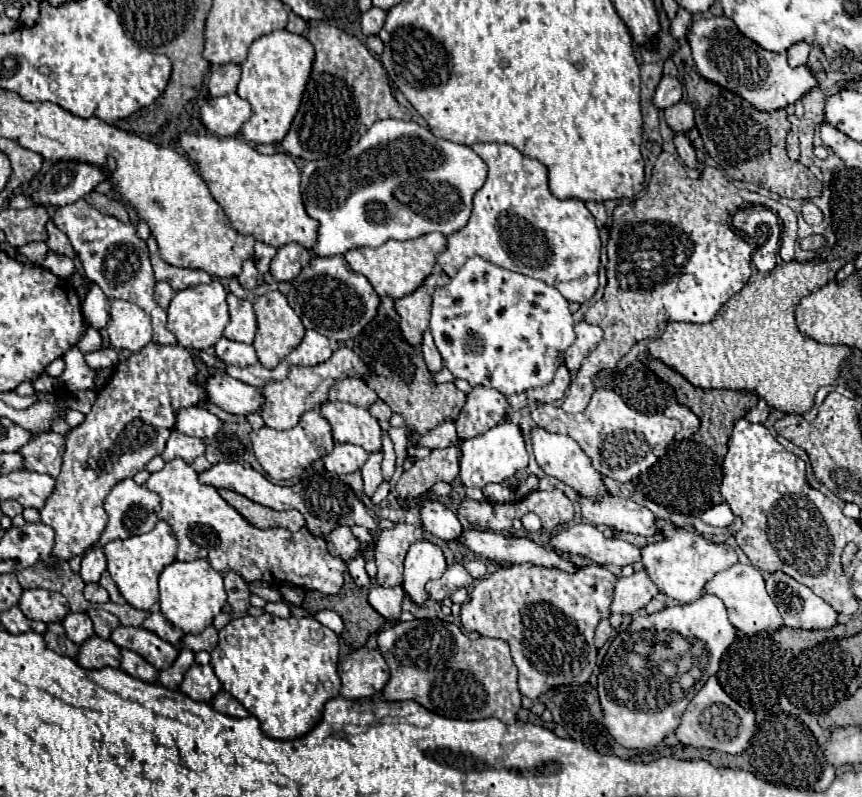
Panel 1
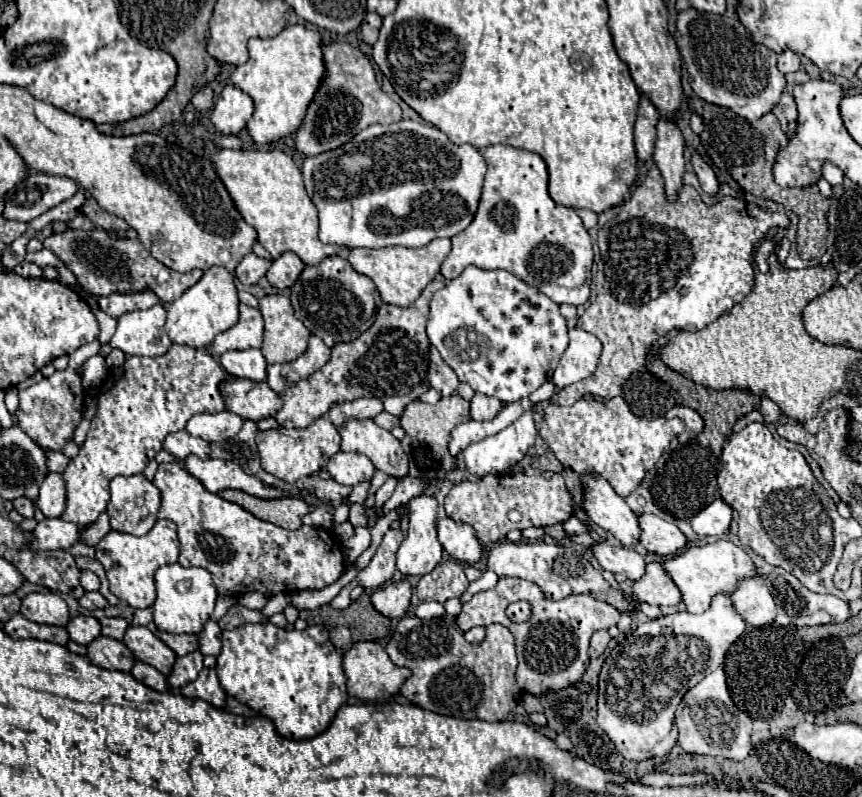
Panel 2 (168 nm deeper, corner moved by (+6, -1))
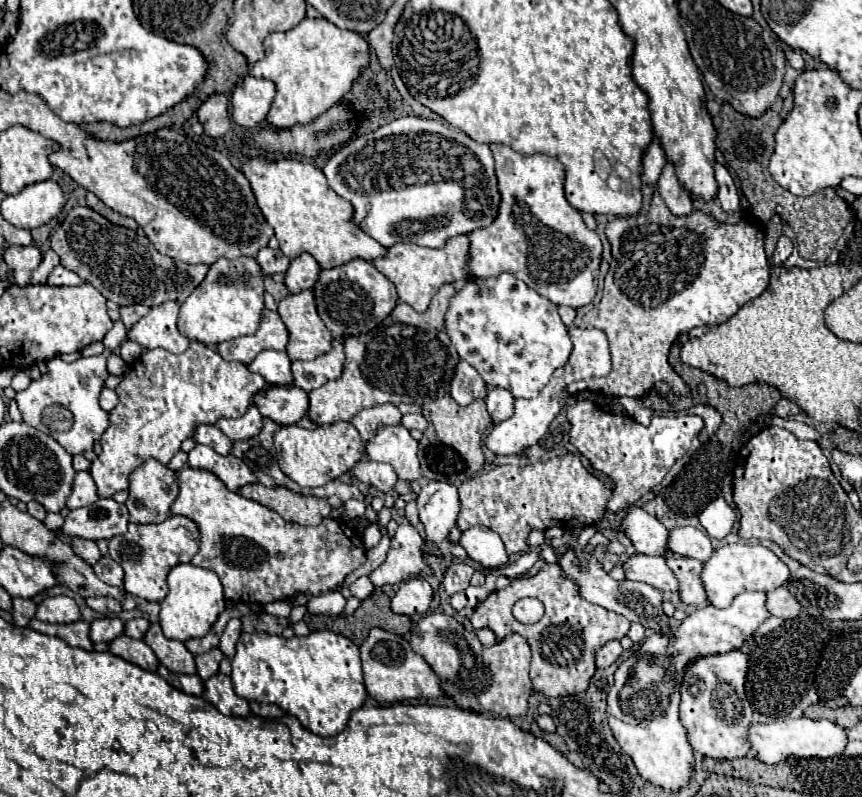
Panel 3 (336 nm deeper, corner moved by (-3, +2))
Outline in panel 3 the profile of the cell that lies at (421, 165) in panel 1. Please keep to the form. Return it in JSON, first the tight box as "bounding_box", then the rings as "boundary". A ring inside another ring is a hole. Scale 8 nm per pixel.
{"bounding_box":[323,117,499,247],"boundary":[[[399,117],[353,139],[325,159],[323,173],[327,177],[327,185],[353,205],[351,221],[383,247],[391,247],[395,243],[443,247],[445,241],[455,235],[491,225],[499,209],[499,191],[489,145],[475,143],[457,127],[423,117]],[[459,183],[469,183],[469,209],[465,205],[465,189]]]}

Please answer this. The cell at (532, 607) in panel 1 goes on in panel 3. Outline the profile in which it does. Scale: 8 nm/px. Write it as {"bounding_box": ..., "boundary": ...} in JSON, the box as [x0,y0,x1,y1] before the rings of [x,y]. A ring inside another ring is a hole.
{"bounding_box":[471,565,629,697],"boundary":[[[545,565],[535,577],[519,579],[505,589],[493,591],[475,607],[471,617],[471,625],[475,629],[489,627],[495,631],[497,639],[503,639],[507,633],[519,633],[529,641],[533,653],[529,677],[533,691],[543,693],[545,697],[563,697],[585,691],[595,673],[595,653],[609,639],[621,639],[629,631],[629,621],[623,615],[583,601],[571,585],[555,585],[555,573],[559,573],[557,565]],[[523,597],[537,597],[543,601],[545,615],[537,625],[523,625],[511,615],[513,603]]]}

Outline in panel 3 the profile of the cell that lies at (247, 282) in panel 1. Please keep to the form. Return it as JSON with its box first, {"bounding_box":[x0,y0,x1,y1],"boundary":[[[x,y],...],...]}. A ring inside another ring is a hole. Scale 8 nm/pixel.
{"bounding_box":[257,247,289,275],"boundary":[[[263,247],[257,253],[257,263],[261,267],[263,275],[273,275],[273,273],[285,273],[289,267],[289,259],[279,251],[271,247]]]}

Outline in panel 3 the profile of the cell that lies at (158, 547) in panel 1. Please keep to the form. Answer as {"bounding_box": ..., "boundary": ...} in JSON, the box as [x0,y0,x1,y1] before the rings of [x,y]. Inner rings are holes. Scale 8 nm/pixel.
{"bounding_box":[109,515,199,603],"boundary":[[[171,515],[167,521],[157,525],[135,525],[129,523],[125,535],[115,535],[109,541],[109,555],[117,561],[123,571],[123,589],[139,599],[161,603],[167,595],[165,577],[173,565],[189,563],[199,549],[199,529],[197,525],[181,515]]]}

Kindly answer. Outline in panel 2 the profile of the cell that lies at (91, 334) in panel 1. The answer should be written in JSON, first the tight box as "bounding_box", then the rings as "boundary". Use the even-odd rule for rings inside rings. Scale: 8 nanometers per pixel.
{"bounding_box":[15,340,100,450],"boundary":[[[94,340],[90,344],[80,346],[74,354],[70,354],[70,364],[66,370],[56,370],[52,376],[32,384],[30,388],[19,391],[19,404],[15,412],[18,426],[44,450],[62,450],[68,440],[74,438],[74,428],[82,420],[82,404],[84,404],[84,388],[82,388],[82,364],[94,354],[100,352],[100,342]]]}

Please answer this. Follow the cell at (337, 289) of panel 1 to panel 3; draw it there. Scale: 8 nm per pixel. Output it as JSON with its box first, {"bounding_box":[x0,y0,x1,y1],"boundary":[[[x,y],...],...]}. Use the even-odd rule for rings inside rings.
{"bounding_box":[313,259,397,339],"boundary":[[[351,259],[349,263],[343,263],[339,267],[321,269],[319,279],[313,287],[313,295],[317,313],[335,339],[363,335],[375,329],[397,305],[395,285],[369,261],[363,259]]]}

